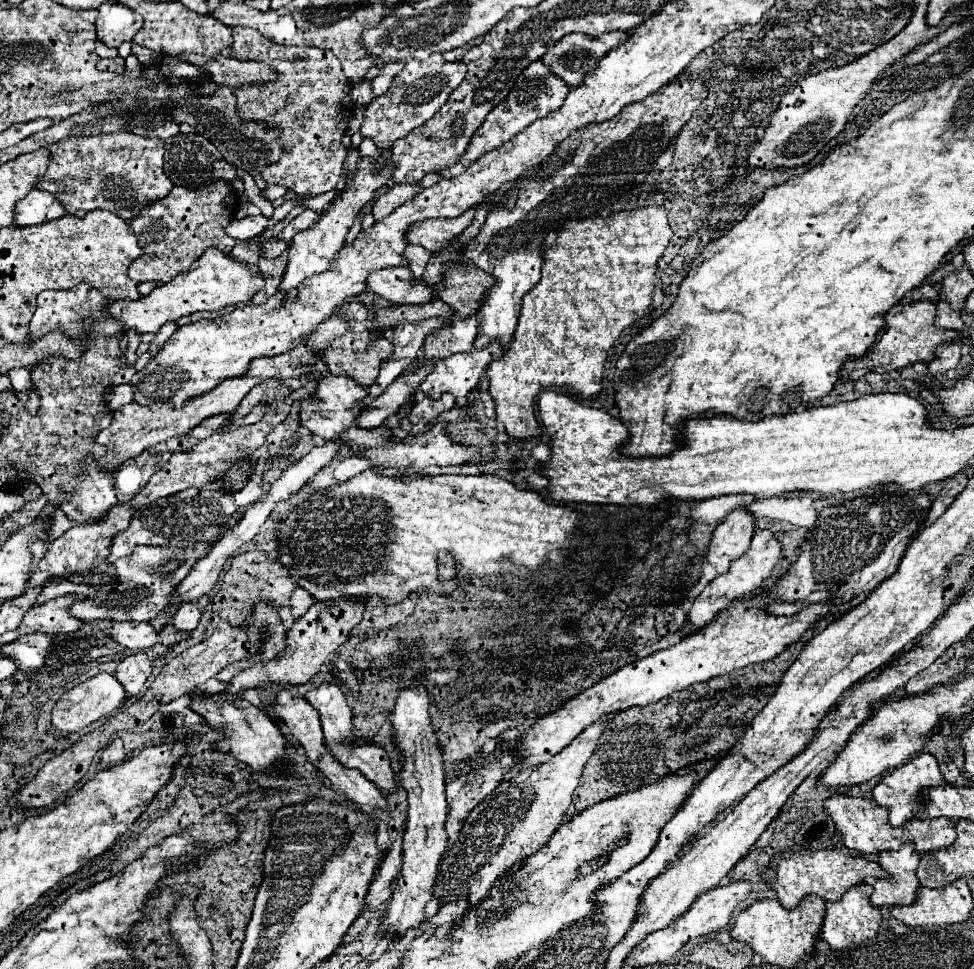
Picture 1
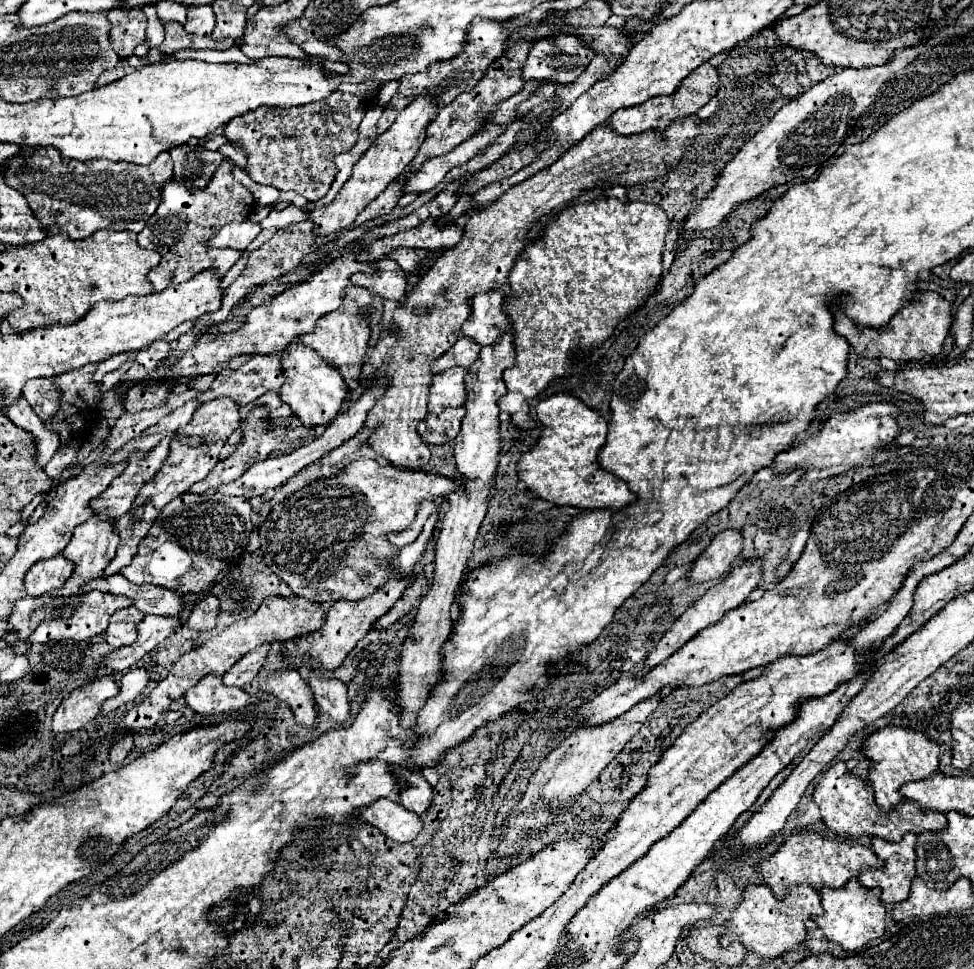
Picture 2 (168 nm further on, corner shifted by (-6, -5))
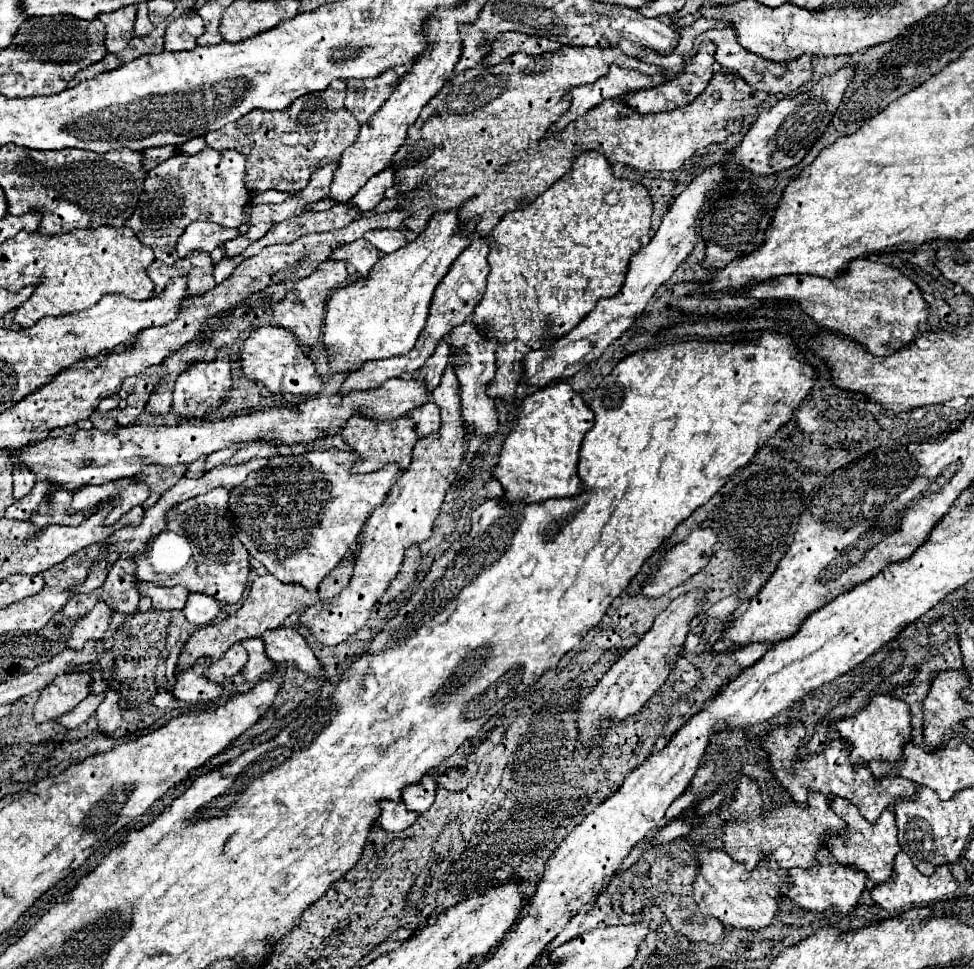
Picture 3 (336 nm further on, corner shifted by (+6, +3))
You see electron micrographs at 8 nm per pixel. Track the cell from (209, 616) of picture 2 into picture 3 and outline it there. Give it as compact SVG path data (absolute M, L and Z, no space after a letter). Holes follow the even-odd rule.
M190 594L186 608L184 608L184 614L192 624L206 626L220 614L220 604L212 596Z

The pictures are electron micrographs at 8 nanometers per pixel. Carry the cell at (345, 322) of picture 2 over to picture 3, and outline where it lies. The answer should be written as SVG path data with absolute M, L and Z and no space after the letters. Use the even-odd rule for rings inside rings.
M326 260L324 264L320 264L320 268L316 268L316 272L312 272L310 276L294 282L290 286L290 290L286 292L284 300L272 304L272 312L274 312L276 324L286 328L286 330L290 330L296 336L300 336L308 346L314 346L318 342L320 328L322 328L322 320L320 320L318 314L326 314L328 294L334 288L342 286L346 280L348 280L346 264L340 264L340 262L334 262L334 260Z

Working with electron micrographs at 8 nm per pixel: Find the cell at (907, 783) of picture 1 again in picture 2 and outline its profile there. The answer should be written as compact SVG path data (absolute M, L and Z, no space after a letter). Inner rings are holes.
M886 726L864 742L864 754L872 756L872 770L870 770L870 782L876 794L876 804L882 810L896 808L904 798L900 796L900 788L906 782L912 780L924 780L928 776L934 776L938 772L938 744L930 742L918 732L912 732L908 728L898 726Z

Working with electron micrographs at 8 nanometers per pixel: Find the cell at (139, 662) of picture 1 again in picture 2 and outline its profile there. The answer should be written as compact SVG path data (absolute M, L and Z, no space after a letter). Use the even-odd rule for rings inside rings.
M142 668L128 670L120 680L120 692L114 698L110 698L108 702L104 702L102 714L108 714L120 706L134 702L142 694L146 684L148 684L148 672L146 670L142 670Z

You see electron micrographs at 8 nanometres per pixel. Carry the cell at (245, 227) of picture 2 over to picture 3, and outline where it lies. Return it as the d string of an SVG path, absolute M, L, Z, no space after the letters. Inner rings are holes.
M196 220L196 222L188 224L184 234L178 238L176 252L180 258L186 258L188 254L192 254L196 250L212 252L214 248L222 246L224 242L236 238L236 234L238 234L236 228L224 228L214 222L198 222Z

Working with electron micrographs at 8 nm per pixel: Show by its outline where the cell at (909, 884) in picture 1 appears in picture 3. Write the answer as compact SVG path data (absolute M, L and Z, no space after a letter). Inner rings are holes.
M832 796L830 798L830 808L832 812L836 812L844 822L846 822L846 832L842 834L828 834L828 848L834 854L834 858L840 864L848 864L848 866L856 866L860 870L864 870L868 874L868 878L874 884L886 882L892 876L892 866L894 866L894 856L900 852L898 846L898 838L896 838L896 822L894 822L894 812L892 810L884 810L880 814L880 820L876 822L868 822L864 820L864 816L860 816L858 808L854 804L848 804L848 800L840 800L840 796Z

